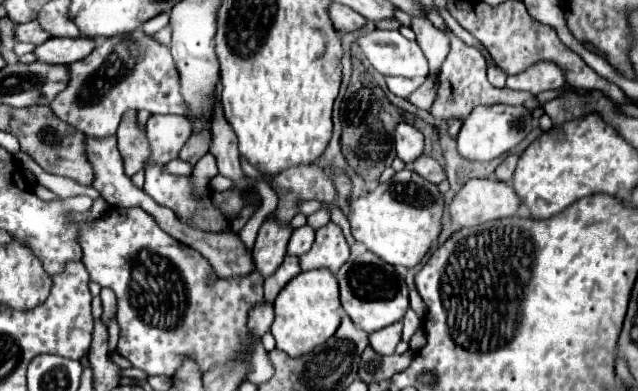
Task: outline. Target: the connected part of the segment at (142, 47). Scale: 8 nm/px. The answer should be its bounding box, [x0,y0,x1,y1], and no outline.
[50,30,186,140]

